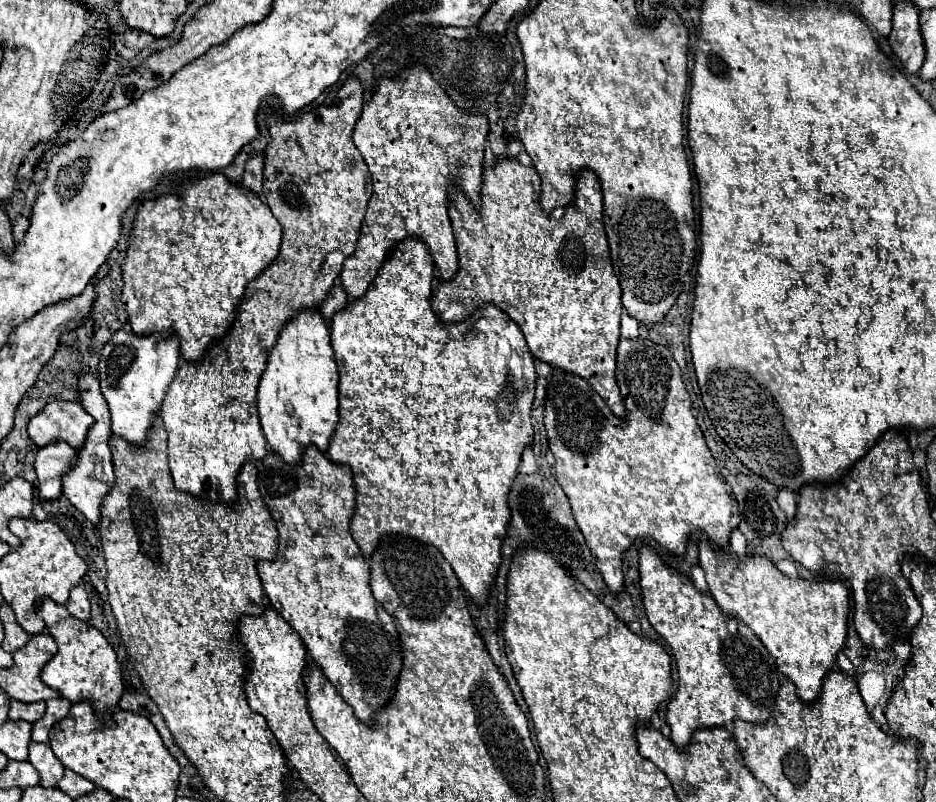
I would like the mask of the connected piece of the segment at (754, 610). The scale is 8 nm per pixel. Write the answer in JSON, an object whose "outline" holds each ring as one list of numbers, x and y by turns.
{"outline":[[709,541,699,543,699,565,705,571,705,579,709,585,709,593,727,615,737,617,741,623,751,627,761,643,767,647,771,657,775,659,781,673,791,679,797,687,797,695,811,703,817,699,821,691,821,677,835,667,837,653,843,649,847,639,847,615,849,615,849,591,841,579,791,579,783,575,775,563,771,563,765,555,747,555,743,559,731,557,729,549,717,549]]}

